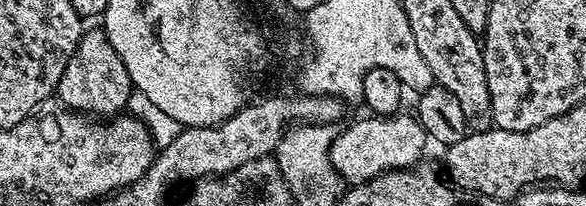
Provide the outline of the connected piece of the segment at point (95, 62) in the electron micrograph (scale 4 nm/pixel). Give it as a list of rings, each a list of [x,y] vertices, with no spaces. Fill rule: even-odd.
[[[89,28],[80,37],[78,47],[66,63],[66,71],[58,83],[55,96],[60,97],[59,104],[63,108],[85,115],[95,115],[100,119],[108,119],[119,114],[128,105],[128,100],[134,97],[132,80],[126,71],[126,63],[110,45],[110,39],[103,28]]]

